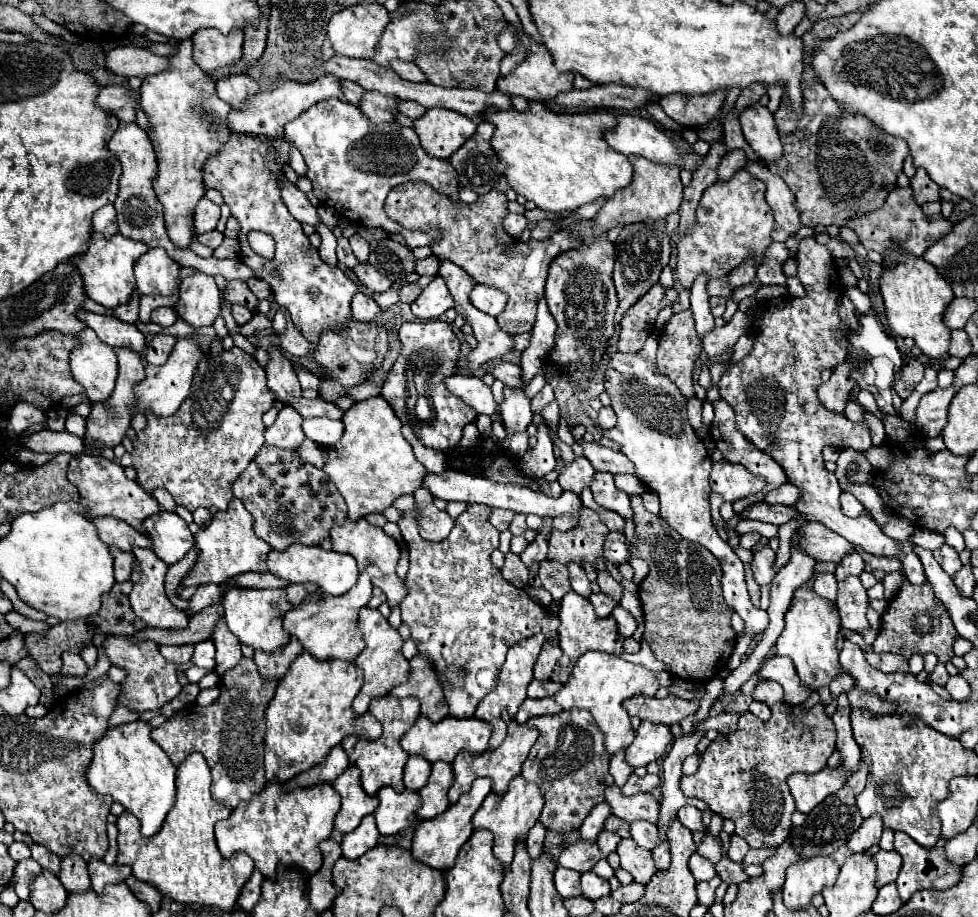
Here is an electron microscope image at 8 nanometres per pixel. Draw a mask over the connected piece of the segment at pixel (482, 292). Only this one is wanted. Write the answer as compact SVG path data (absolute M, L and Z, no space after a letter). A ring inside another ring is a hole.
M476 284L470 292L470 302L474 308L490 316L498 316L506 306L506 294L502 294L500 290L492 290L492 286Z

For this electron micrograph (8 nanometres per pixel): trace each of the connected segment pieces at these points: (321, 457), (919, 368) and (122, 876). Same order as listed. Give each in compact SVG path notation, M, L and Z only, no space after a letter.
M306 438L306 440L302 442L302 446L298 448L298 452L300 452L302 460L306 460L306 462L318 466L318 468L322 468L322 466L326 464L326 458L328 458L328 450L322 448L322 446L318 446L318 444L312 442L310 438Z
M910 358L906 366L900 370L900 378L898 382L894 382L894 390L900 394L902 400L906 400L916 388L916 384L922 380L922 376L924 376L922 362L918 358Z
M90 858L88 860L88 870L90 870L92 888L94 888L94 892L100 892L100 894L102 894L106 884L124 882L132 874L130 866L120 866L120 864L108 866L102 858Z

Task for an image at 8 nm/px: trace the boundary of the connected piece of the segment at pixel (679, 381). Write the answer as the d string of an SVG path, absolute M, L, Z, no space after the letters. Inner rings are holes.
M690 310L674 314L670 322L664 326L660 334L658 372L672 378L672 382L680 388L684 398L694 396L692 388L692 370L702 352L702 342L694 328L694 316Z

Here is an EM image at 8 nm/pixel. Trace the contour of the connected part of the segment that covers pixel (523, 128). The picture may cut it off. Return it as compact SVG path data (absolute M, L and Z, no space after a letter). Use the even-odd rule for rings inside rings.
M530 102L526 112L486 110L480 120L496 126L490 144L500 162L506 164L508 186L532 200L540 210L574 210L600 196L610 198L616 190L630 184L632 168L628 158L612 150L604 140L604 132L616 124L616 116L608 110L556 114L540 102Z

